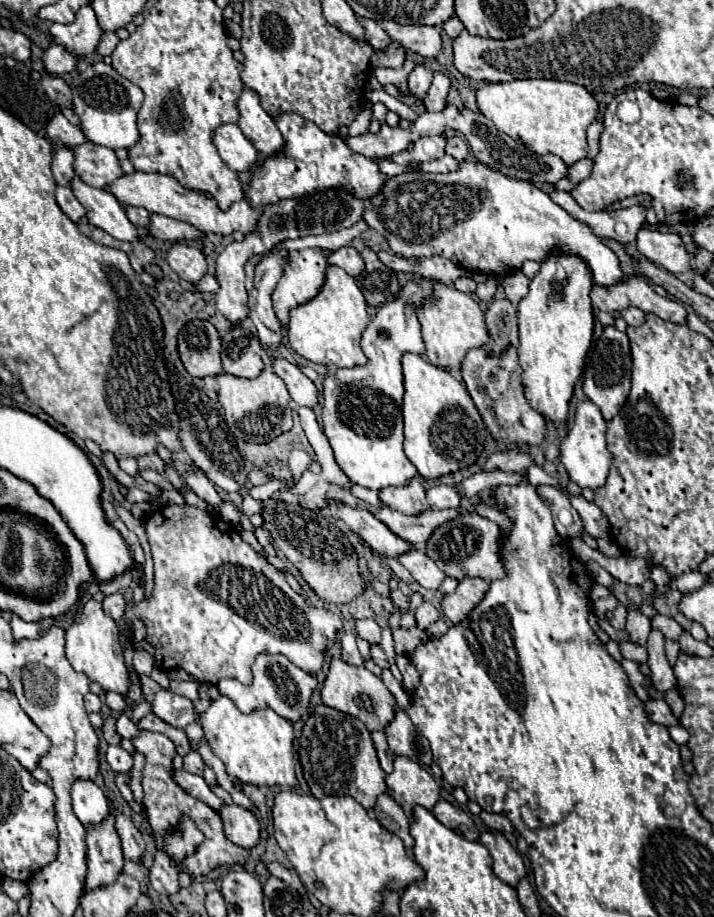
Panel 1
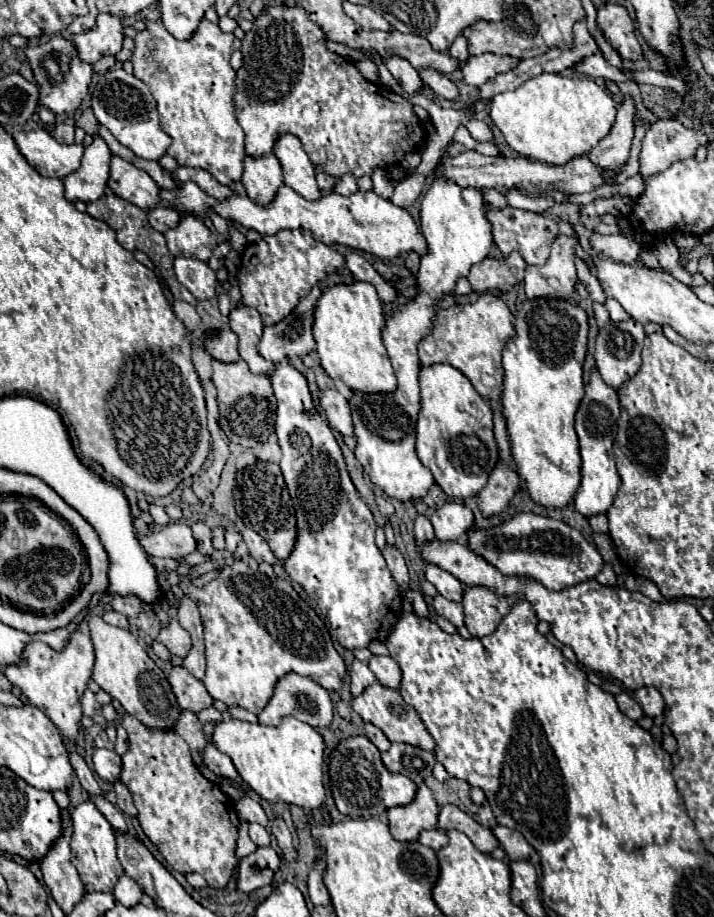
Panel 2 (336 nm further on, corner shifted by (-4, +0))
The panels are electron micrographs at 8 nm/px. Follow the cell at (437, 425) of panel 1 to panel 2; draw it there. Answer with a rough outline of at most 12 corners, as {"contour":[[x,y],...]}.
{"contour":[[449,364],[421,366],[417,456],[451,498],[497,464],[493,412]]}

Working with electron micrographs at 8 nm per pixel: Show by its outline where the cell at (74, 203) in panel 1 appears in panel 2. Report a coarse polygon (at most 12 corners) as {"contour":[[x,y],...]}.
{"contour":[[93,136],[65,198],[93,202],[105,194],[111,152]]}

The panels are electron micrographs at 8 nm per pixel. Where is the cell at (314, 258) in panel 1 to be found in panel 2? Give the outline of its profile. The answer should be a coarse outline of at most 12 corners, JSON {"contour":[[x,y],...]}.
{"contour":[[305,230],[247,244],[243,304],[273,326],[345,266]]}

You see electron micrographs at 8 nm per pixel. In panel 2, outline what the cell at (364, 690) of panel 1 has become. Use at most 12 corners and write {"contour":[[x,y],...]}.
{"contour":[[379,682],[351,698],[391,742],[433,750],[435,740],[399,690]]}

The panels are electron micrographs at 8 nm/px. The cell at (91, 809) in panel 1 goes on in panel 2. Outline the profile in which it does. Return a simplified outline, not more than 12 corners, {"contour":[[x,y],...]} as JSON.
{"contour":[[91,800],[71,812],[71,854],[85,890],[113,890],[115,834]]}

